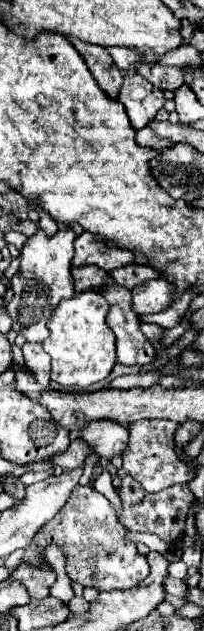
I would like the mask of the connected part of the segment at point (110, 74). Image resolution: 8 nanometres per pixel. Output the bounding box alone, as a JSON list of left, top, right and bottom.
[67,35,123,97]

